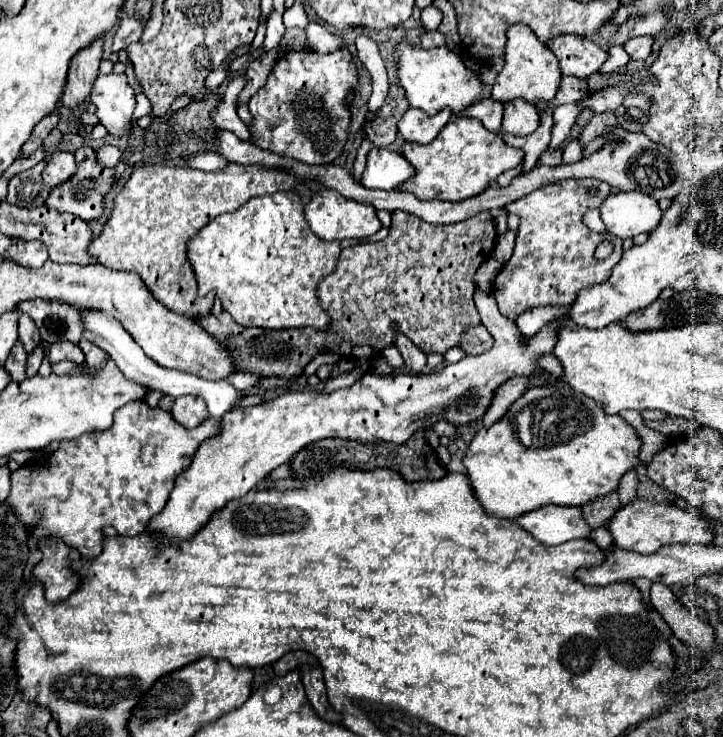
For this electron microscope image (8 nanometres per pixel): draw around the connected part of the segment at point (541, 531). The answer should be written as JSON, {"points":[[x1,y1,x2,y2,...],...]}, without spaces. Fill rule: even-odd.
{"points":[[542,506,514,518,520,528,530,532,538,542,556,546,574,538,588,536,588,524,580,518,580,508,570,506]]}

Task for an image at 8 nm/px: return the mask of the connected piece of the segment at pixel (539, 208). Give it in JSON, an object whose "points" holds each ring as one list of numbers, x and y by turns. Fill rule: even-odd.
{"points":[[558,180,546,184,506,206,510,214,520,216,520,228,516,234,516,248,512,258,502,266,500,274,494,280,494,298,502,316,516,320,522,312,536,306,566,306,572,304,582,288,602,284,610,278,612,268,622,258,622,240,612,234,590,232,582,216,588,208,598,208,600,202,610,194,610,186,600,180],[590,188,596,188,596,194,590,194],[602,240,614,244,614,252,598,260,594,250]]}

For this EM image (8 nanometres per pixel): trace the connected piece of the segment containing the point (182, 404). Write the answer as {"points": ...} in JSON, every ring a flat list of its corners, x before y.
{"points":[[180,396,172,406,172,416,186,428,196,428,208,418,208,408,202,398]]}

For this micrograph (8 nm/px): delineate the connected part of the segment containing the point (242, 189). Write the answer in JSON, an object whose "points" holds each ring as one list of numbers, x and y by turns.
{"points":[[228,164,226,170,222,172,202,172,194,168,184,168,184,166,140,166,132,172,128,182,124,184,122,192,114,198,114,208,104,224,104,230,98,238,92,240,92,246,88,246,88,254,98,260,98,264,110,266,114,270,126,270,126,272,136,272,146,288,160,300,164,306,168,306,172,312,190,316,190,318,204,318,212,312,214,304,214,294,208,294,206,298,200,298,196,278,192,274,192,266,186,258,186,242,192,234,196,234,204,224,208,224,212,218,224,212,234,212,242,204,246,204,254,196,264,196,272,194,276,190,294,190,298,192,304,200,310,198,316,190,310,186,310,182,304,182,284,170,268,170,260,166,240,166,240,164]]}

